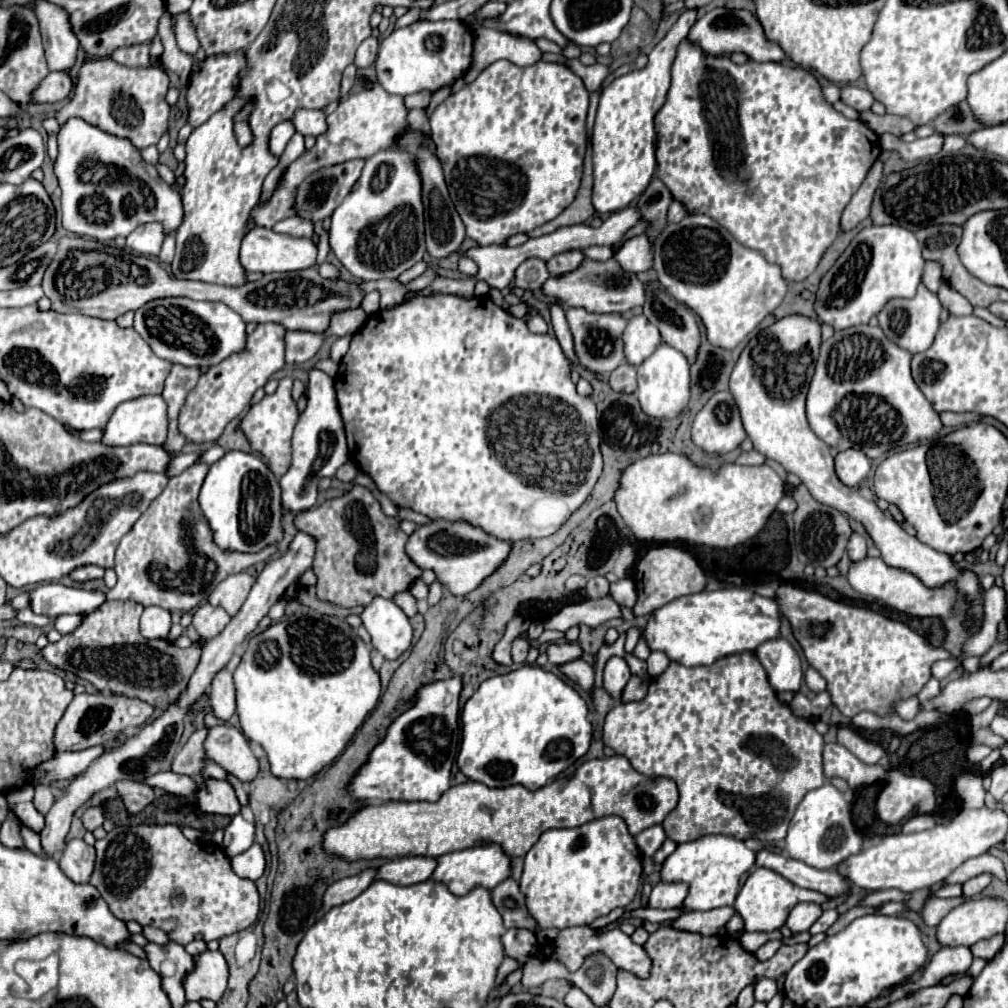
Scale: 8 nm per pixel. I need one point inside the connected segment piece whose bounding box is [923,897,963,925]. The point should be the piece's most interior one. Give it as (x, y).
(935, 909)

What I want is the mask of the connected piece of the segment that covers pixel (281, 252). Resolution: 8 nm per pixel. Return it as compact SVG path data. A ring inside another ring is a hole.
M255 227L249 235L243 237L241 243L241 265L247 271L259 271L259 273L275 273L275 271L299 271L317 267L317 243L305 237L291 237L291 235L279 235L271 229Z

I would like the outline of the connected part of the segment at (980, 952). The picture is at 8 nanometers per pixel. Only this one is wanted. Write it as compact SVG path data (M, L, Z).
M995 935L991 939L983 939L983 941L975 943L975 945L971 945L973 957L981 957L981 959L989 961L989 959L993 959L993 955L997 955L997 951L1005 945L1005 941L1007 941L1005 935Z

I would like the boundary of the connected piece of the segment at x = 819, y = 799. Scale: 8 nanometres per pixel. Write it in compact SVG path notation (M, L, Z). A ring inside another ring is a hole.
M825 783L823 787L813 789L805 795L795 811L795 817L789 823L789 833L785 837L785 851L789 857L803 861L815 869L827 871L833 871L833 867L841 863L841 859L847 859L849 855L861 851L861 845L863 837L853 827L851 805L831 783Z

